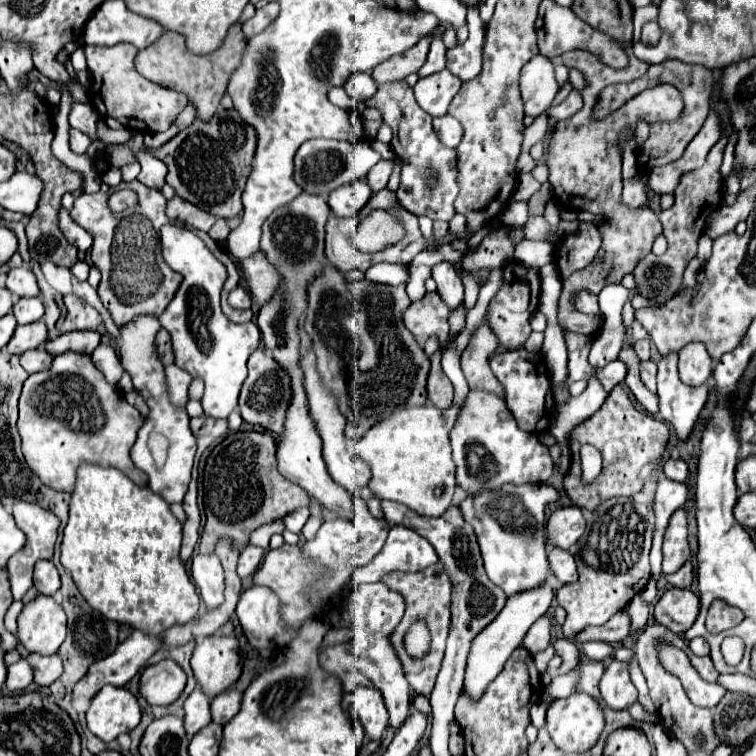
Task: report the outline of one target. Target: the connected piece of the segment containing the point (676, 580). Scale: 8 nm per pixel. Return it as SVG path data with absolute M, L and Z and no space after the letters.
M685 562L677 572L667 574L665 578L667 578L669 584L673 584L677 588L689 588L691 582L693 582L693 564L691 562Z

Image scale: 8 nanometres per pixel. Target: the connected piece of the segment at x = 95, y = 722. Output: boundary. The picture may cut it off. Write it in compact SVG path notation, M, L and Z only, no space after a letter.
M103 686L87 710L87 728L103 742L115 740L121 732L131 732L139 722L139 702L127 688Z

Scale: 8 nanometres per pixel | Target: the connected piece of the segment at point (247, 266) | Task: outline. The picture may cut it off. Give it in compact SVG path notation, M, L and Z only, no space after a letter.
M259 250L253 256L245 258L241 262L241 270L251 294L261 306L269 304L269 300L277 296L277 290L281 286L281 272L277 274L277 268L273 268L273 264L265 260L265 252Z

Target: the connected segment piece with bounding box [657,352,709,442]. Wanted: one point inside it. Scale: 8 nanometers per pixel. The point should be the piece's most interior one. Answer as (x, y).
(680, 405)

